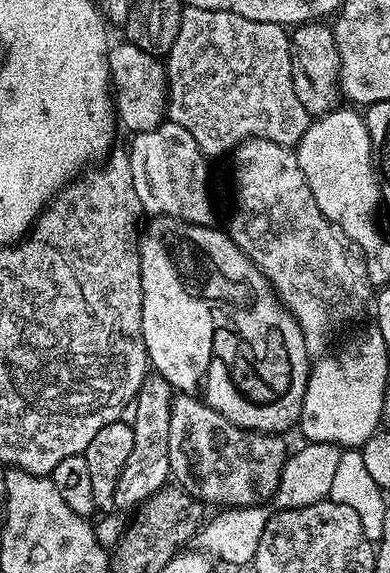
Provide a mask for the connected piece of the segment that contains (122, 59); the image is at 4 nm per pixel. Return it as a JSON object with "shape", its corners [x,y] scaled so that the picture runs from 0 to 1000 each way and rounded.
{"shape":[[[310,72],[279,80],[274,113],[300,213],[310,213],[336,234],[379,230],[415,215],[428,195],[431,166],[428,115],[418,105],[333,73]]]}

